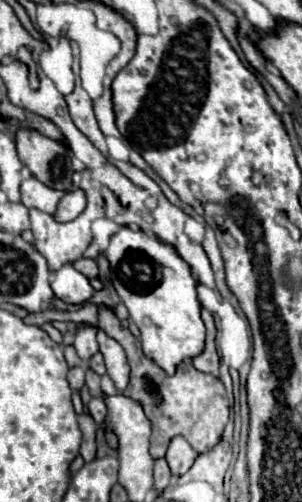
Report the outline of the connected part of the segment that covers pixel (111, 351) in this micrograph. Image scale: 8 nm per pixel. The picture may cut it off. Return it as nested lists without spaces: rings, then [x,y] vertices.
[[[98,331],[96,335],[98,335],[98,343],[100,343],[100,353],[104,355],[104,363],[106,363],[108,375],[114,381],[116,389],[124,391],[128,387],[128,379],[130,379],[130,367],[128,367],[126,353],[104,331]]]

